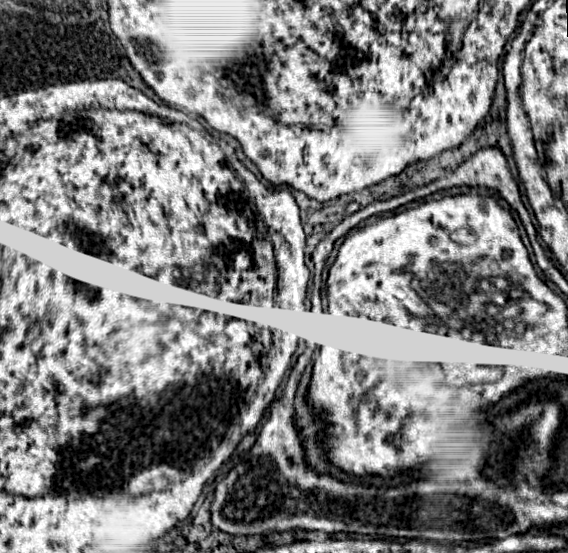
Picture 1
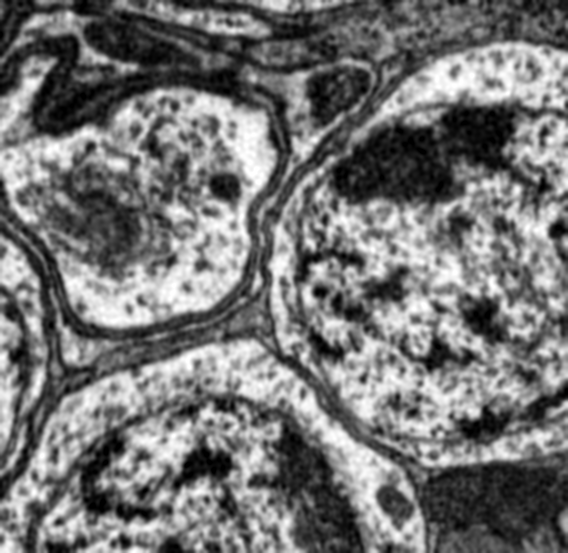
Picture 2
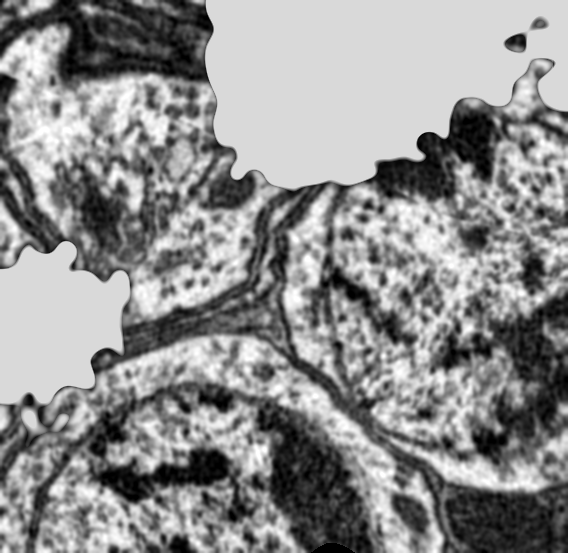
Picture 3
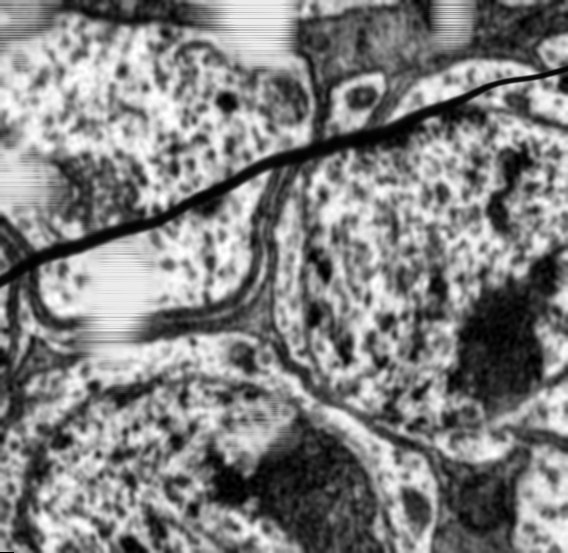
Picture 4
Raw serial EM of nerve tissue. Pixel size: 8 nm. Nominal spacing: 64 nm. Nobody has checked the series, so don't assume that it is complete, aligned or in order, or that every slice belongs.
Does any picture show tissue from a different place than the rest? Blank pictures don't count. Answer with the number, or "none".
none

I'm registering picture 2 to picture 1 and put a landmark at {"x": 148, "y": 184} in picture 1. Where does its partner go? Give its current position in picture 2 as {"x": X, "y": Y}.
{"x": 417, "y": 374}

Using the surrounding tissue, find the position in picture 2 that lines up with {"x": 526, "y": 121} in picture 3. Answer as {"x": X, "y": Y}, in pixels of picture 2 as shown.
{"x": 547, "y": 113}

